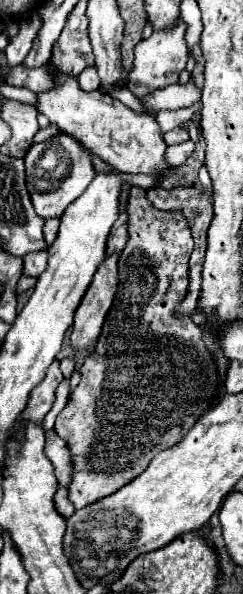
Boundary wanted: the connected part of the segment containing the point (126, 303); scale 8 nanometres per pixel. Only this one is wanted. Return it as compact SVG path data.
M132 187L130 191L130 201L128 201L128 215L130 215L130 223L128 223L128 231L130 231L130 239L120 255L118 261L118 275L120 275L120 287L118 293L114 297L114 303L106 315L102 333L94 345L94 351L84 359L84 365L80 367L82 379L78 383L78 387L72 391L68 405L60 411L60 415L56 417L56 425L54 431L68 443L70 451L72 451L72 463L74 463L74 481L70 485L70 501L74 503L76 509L82 509L102 497L108 497L112 493L116 493L120 487L124 487L126 483L130 483L132 479L136 479L142 471L146 471L146 467L150 465L152 457L164 449L170 449L172 445L176 445L186 433L188 429L206 413L206 409L212 407L212 399L216 395L220 395L224 391L224 377L220 377L220 373L216 373L216 361L212 359L212 353L204 347L202 341L202 331L200 327L194 325L194 321L188 315L182 315L176 311L176 307L184 301L186 293L188 293L188 259L190 253L194 249L194 241L190 235L190 227L188 221L184 219L182 213L174 213L174 211L156 211L148 199L146 199L146 191L140 187Z

